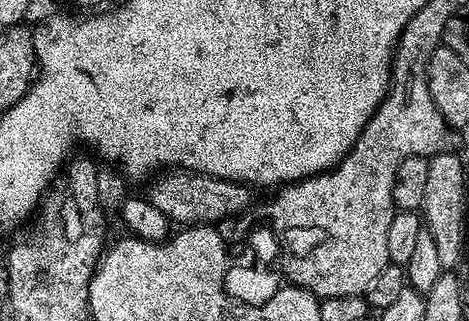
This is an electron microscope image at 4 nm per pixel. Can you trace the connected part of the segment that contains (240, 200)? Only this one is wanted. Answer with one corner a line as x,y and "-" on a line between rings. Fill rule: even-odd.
171,169
160,174
155,181
156,183
145,191
145,198
157,209
161,209
161,213
165,213
165,217
175,225
219,225
222,224
222,219
245,210
251,203
250,186
198,175
195,171

